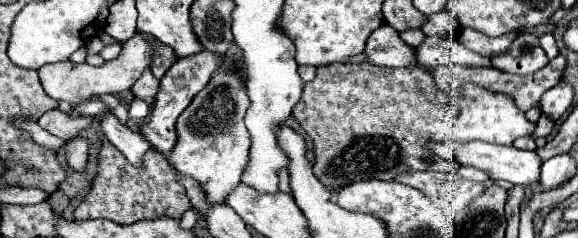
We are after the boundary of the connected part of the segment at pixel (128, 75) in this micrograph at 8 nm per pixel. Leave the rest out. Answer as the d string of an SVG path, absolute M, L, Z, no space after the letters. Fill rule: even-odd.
M135 33L129 41L125 41L121 55L111 61L105 63L103 67L91 67L91 65L75 65L71 61L63 61L63 63L55 63L55 65L43 65L41 69L37 69L41 85L45 89L45 93L55 99L55 101L67 101L71 103L71 97L75 97L75 93L83 93L83 97L99 97L105 93L123 93L127 89L131 89L131 85L143 75L145 69L151 67L151 55L155 49L151 49L153 45L139 33Z

